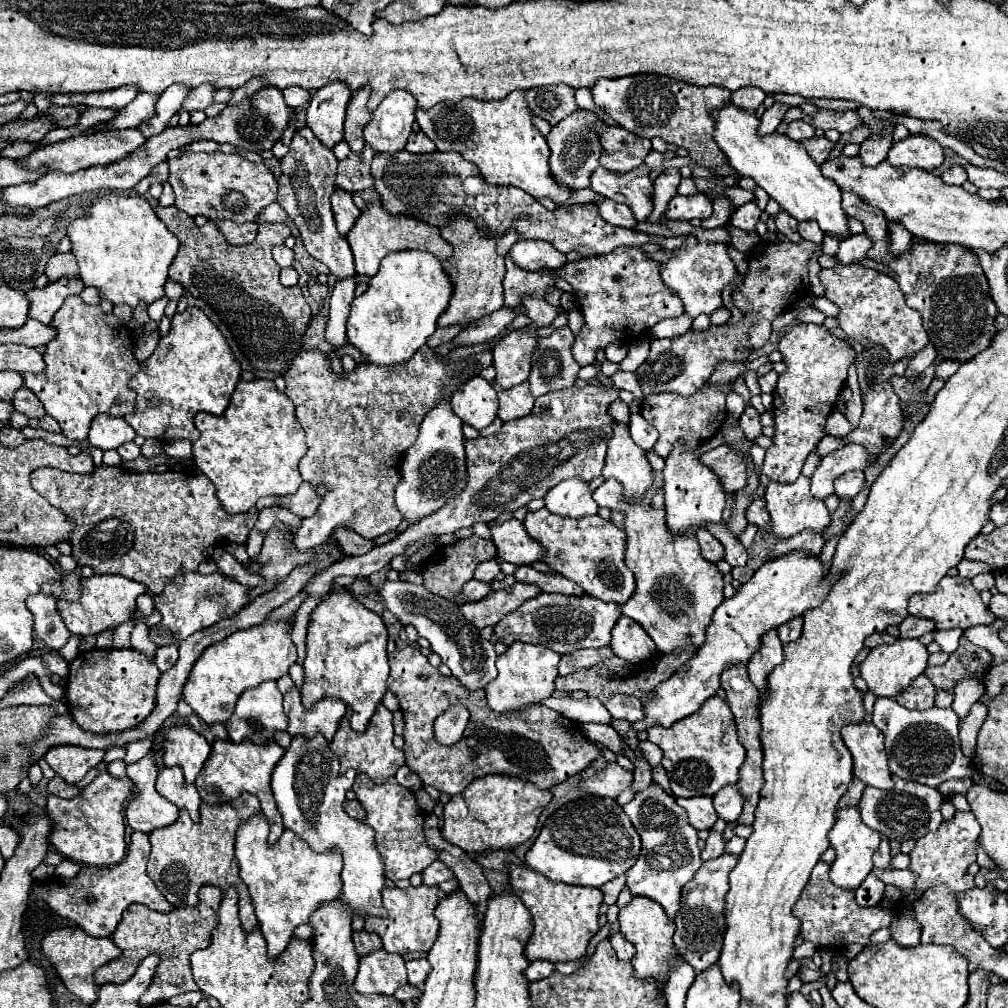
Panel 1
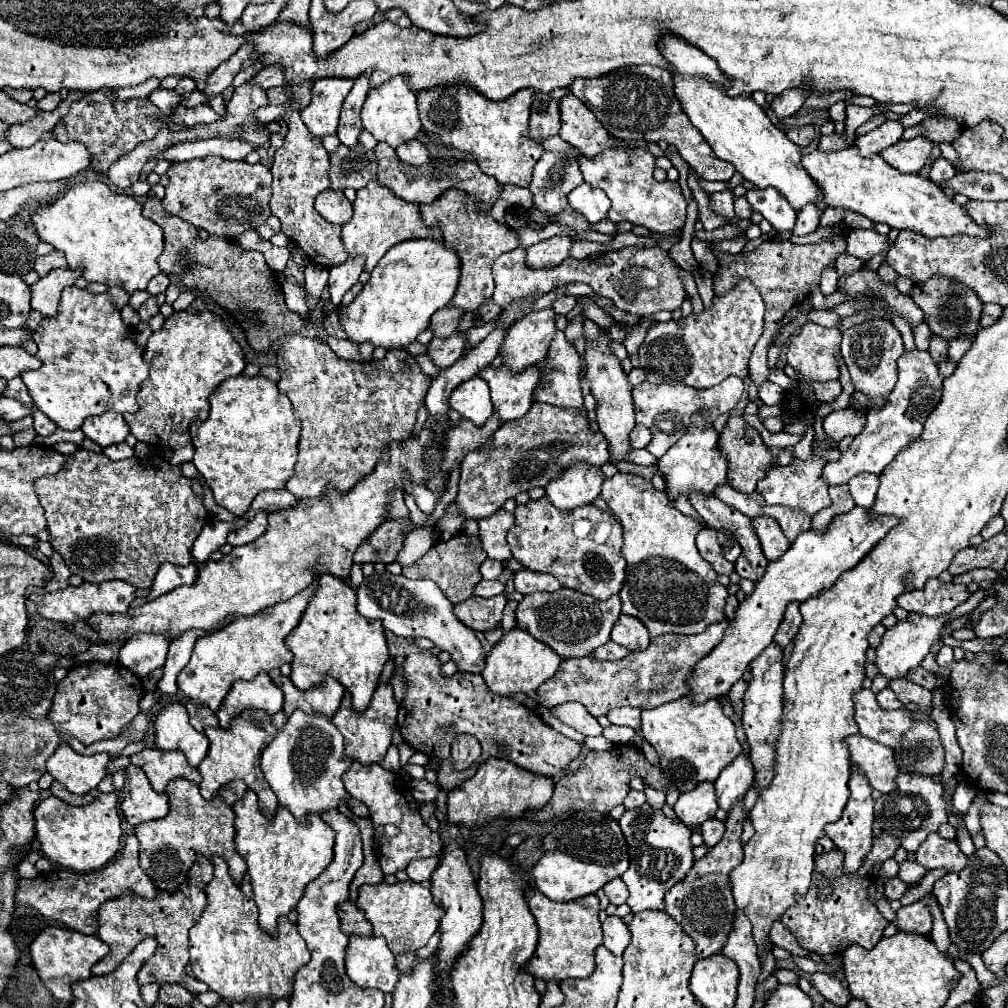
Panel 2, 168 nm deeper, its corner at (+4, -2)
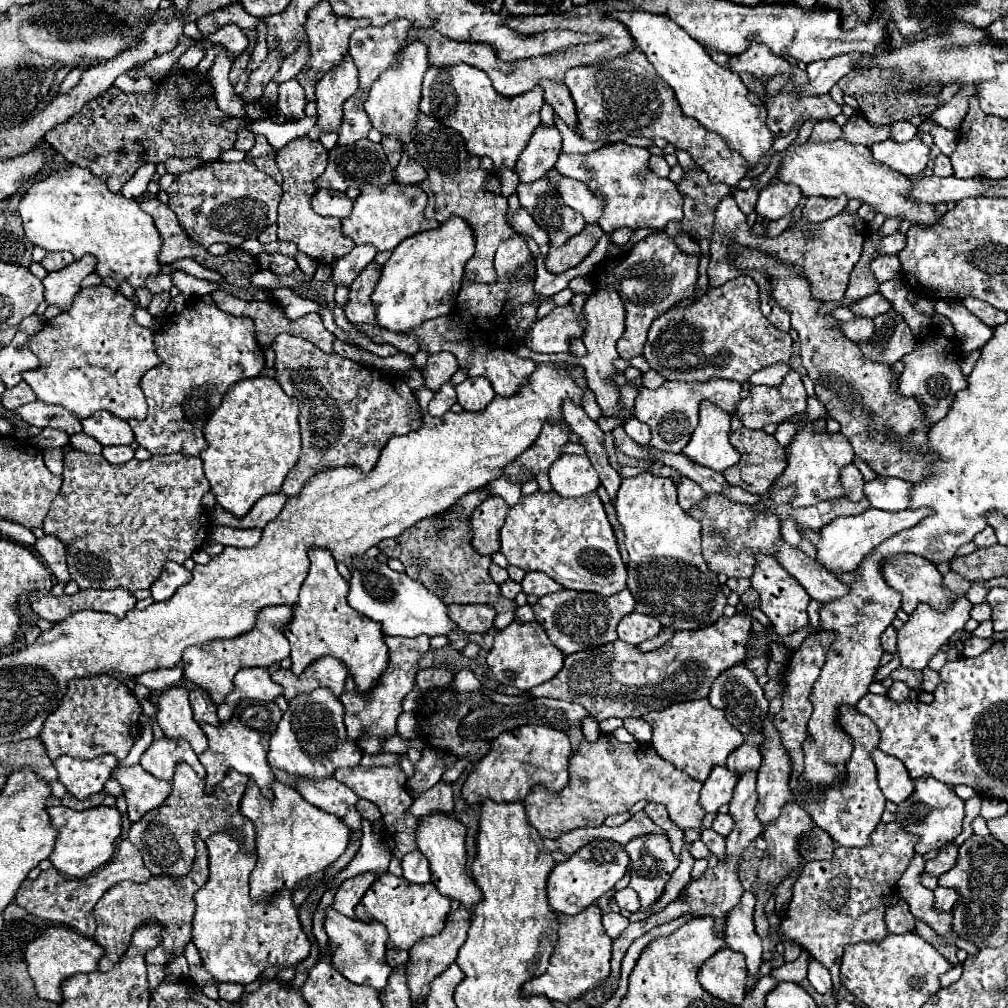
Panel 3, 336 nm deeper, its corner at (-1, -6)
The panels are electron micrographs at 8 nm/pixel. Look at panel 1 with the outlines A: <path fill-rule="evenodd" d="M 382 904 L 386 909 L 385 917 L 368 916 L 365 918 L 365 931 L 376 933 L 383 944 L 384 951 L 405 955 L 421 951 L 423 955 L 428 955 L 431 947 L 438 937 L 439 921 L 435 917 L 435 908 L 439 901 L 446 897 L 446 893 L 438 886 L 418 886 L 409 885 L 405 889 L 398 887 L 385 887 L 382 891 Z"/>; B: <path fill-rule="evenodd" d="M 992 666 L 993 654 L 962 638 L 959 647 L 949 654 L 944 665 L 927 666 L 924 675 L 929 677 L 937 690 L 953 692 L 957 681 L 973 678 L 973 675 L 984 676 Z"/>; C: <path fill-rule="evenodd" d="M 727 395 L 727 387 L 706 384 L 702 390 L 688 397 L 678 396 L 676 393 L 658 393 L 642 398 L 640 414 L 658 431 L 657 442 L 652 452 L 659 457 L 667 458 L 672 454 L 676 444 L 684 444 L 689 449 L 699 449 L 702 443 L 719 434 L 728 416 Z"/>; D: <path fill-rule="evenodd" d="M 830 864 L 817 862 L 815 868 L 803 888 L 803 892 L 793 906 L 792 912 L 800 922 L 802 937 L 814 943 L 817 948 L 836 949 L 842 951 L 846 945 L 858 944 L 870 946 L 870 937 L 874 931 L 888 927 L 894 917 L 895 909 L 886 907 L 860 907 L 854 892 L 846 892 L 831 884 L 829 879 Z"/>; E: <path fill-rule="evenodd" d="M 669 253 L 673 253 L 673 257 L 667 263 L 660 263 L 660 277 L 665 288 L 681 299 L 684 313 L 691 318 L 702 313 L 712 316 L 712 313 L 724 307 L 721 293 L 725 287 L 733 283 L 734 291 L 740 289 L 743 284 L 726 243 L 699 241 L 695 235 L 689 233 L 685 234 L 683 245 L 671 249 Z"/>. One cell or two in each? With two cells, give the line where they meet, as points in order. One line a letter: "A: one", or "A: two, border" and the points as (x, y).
A: one
B: one
C: one
D: one
E: one

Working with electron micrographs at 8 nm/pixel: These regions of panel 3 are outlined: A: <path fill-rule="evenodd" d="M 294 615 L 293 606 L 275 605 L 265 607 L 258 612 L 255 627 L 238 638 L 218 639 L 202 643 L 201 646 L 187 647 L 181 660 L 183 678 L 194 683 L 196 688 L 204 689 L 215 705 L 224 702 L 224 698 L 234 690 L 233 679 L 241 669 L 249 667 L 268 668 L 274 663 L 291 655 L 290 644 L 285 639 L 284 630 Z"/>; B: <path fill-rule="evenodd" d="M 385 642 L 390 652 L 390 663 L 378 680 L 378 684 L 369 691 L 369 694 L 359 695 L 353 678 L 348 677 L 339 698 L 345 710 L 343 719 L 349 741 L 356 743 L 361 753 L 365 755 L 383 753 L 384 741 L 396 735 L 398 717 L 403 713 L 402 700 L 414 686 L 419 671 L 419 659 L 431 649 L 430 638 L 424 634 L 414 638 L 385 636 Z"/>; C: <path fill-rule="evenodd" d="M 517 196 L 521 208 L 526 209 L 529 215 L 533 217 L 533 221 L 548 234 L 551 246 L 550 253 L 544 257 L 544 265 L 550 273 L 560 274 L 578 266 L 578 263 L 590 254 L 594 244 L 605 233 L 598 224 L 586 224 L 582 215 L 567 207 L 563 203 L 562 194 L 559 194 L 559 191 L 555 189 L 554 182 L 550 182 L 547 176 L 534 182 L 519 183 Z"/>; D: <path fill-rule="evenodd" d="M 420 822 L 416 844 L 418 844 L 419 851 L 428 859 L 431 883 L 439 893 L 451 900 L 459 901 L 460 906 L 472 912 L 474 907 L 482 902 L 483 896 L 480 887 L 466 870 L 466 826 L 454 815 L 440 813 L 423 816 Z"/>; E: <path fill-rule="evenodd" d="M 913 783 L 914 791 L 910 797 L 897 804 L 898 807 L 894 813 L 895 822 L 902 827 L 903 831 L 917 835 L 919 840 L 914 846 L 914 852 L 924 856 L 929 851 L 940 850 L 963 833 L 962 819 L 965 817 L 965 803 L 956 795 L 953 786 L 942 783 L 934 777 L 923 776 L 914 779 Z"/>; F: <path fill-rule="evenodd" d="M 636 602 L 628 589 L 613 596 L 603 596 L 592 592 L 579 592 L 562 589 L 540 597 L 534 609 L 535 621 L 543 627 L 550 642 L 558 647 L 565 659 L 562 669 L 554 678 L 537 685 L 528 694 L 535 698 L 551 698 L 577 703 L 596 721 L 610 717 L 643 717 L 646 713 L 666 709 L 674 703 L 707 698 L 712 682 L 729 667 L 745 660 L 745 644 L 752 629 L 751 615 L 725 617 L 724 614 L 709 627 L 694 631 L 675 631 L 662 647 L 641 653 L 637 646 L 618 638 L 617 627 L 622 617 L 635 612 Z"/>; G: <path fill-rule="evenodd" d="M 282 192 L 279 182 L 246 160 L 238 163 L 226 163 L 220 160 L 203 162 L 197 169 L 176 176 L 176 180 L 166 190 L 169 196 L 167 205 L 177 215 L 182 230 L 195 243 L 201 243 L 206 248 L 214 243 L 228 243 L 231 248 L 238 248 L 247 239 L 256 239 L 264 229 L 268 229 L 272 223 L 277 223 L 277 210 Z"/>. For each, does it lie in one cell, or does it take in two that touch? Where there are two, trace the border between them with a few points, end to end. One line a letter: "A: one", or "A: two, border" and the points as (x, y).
A: one
B: one
C: two, border (587, 224), (561, 245), (551, 246)
D: one
E: one
F: two, border (618, 639), (591, 648), (565, 656)
G: one

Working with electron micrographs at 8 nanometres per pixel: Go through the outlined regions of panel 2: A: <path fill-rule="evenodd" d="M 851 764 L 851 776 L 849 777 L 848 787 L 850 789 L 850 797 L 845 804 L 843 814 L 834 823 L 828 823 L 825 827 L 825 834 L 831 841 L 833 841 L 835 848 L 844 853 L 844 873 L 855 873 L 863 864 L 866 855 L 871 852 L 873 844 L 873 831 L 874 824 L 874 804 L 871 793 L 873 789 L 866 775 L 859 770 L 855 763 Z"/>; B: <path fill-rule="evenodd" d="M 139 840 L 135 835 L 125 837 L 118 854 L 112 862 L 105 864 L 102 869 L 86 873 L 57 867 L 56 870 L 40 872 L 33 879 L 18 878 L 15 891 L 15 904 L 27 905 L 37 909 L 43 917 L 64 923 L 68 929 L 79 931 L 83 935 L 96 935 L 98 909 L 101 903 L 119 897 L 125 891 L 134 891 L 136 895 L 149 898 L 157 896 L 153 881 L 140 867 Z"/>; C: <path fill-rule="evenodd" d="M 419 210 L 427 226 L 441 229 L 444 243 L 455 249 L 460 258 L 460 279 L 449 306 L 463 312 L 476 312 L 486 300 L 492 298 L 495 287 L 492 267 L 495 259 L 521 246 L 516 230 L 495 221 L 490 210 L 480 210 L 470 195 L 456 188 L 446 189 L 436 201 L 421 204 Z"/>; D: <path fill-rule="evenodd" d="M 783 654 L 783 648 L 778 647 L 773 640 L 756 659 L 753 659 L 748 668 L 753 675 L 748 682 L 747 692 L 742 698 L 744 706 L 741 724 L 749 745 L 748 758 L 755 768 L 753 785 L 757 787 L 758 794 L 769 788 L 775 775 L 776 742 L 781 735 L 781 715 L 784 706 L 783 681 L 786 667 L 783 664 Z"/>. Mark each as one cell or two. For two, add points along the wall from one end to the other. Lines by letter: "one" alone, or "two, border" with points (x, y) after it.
A: one
B: one
C: one
D: one

